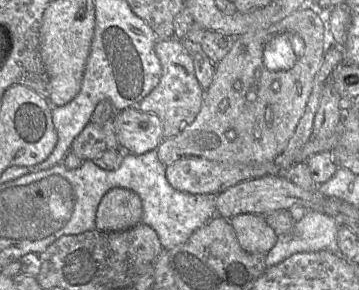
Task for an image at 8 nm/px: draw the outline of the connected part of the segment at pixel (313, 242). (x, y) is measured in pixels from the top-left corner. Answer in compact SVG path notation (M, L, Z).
M308 210L303 218L295 221L290 232L278 235L275 246L266 254L266 266L272 267L295 253L327 250L339 253L337 231L340 223L332 216Z

